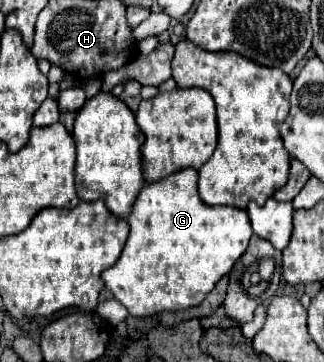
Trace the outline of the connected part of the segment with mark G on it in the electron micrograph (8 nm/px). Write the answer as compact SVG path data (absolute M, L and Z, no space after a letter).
M181 169L165 179L147 183L131 211L131 235L121 257L101 273L105 287L127 307L133 317L147 317L161 311L179 311L199 305L215 283L231 271L249 245L253 231L243 209L205 205L197 193L197 171Z

